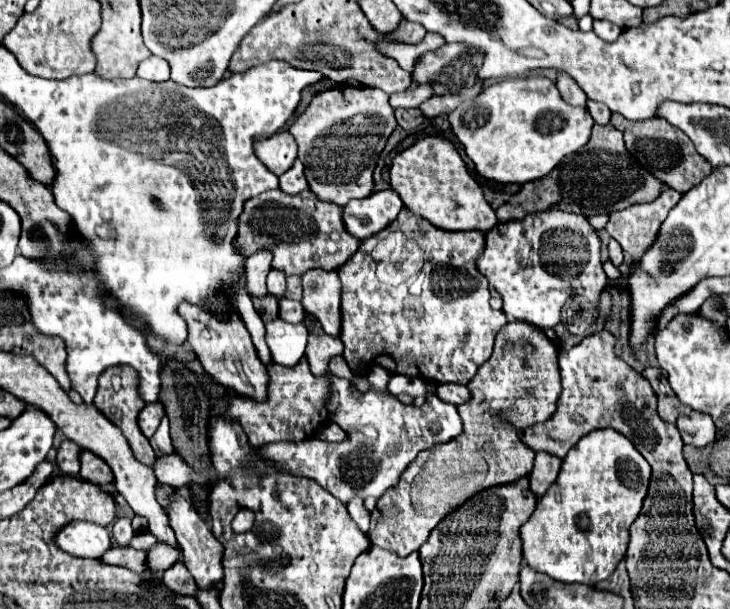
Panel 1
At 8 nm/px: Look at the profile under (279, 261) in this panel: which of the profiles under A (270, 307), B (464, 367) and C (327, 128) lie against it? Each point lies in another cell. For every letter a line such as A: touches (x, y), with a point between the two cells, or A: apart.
A: apart
B: touches (350, 257)
C: touches (324, 200)

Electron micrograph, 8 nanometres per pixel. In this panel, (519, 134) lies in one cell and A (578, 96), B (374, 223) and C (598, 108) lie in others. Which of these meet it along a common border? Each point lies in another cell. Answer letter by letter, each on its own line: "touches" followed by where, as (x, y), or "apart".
A: touches (563, 98)
B: apart
C: touches (590, 115)

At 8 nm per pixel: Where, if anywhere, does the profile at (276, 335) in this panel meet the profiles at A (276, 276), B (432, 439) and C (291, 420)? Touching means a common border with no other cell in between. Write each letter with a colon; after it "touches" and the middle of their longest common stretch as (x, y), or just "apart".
A: apart
B: touches (307, 336)
C: touches (287, 366)

